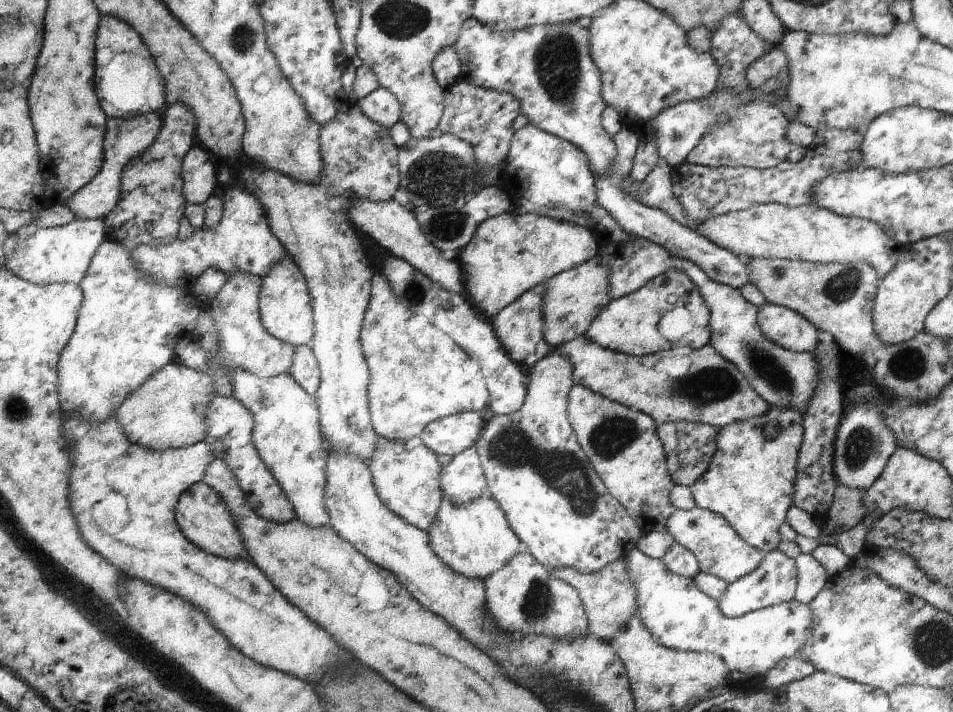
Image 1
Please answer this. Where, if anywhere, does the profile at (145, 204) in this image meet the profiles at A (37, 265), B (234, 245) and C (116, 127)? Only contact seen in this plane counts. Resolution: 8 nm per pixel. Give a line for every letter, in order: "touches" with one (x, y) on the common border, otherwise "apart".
A: touches (103, 228)
B: touches (153, 246)
C: touches (131, 159)

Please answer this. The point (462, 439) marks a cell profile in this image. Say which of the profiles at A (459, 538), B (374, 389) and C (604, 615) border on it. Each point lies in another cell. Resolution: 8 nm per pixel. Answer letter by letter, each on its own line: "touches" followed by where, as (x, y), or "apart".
A: apart
B: touches (445, 416)
C: apart

